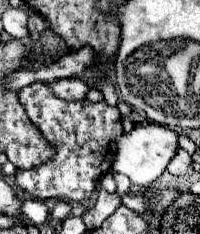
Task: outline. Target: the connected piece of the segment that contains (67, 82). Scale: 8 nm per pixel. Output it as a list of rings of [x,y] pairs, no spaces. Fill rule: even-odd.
[[[74,77],[60,79],[60,81],[56,79],[56,81],[48,83],[48,87],[60,99],[84,99],[84,95],[88,91],[88,85],[84,81],[80,81],[80,79],[74,79]]]

